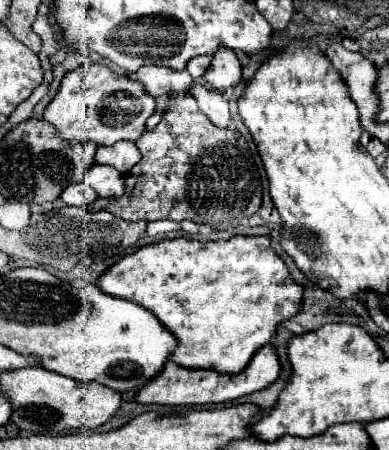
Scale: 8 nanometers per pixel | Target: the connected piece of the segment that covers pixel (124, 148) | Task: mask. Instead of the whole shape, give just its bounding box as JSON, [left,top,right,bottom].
[96,140,140,174]

